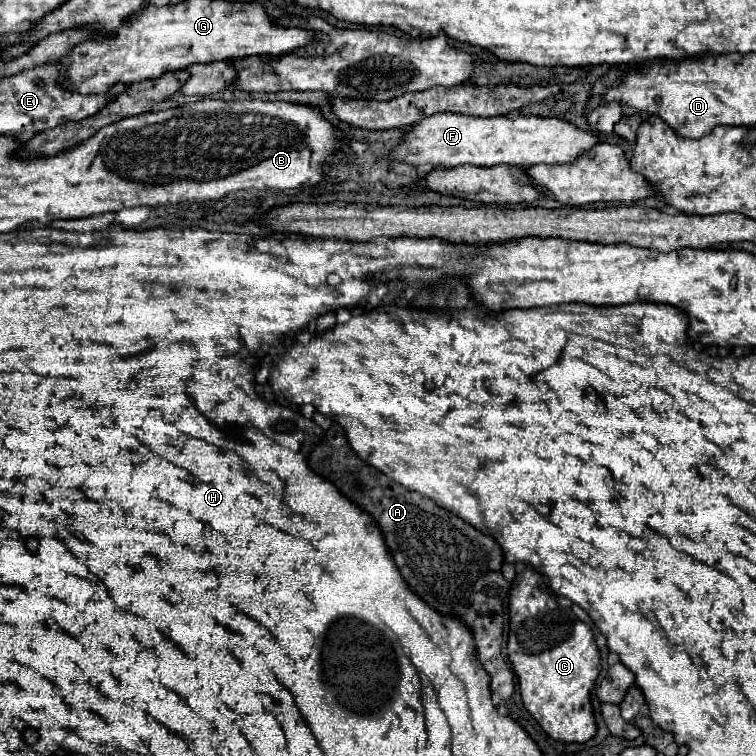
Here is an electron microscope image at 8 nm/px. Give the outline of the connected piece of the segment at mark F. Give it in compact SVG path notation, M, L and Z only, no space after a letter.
M441 112L433 114L407 134L405 144L393 152L391 158L403 160L415 166L441 166L453 168L459 164L473 166L497 166L511 164L529 168L535 164L565 164L573 162L583 152L591 150L599 138L581 130L571 122L559 118L539 118L539 116L493 116L493 118L477 118L469 114Z

